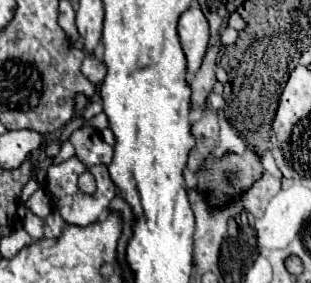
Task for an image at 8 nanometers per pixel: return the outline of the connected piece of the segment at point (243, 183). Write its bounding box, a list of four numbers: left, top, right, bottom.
[198,146,264,210]

